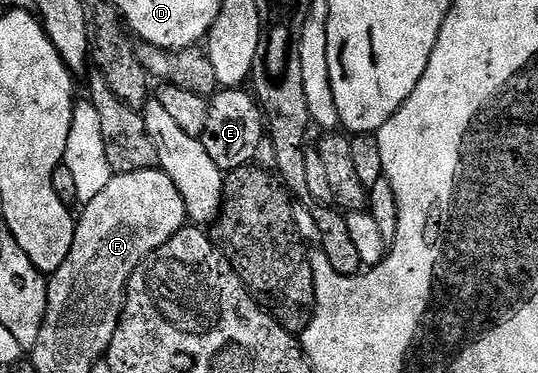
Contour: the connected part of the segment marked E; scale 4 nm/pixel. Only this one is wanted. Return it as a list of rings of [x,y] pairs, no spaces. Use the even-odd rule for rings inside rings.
[[[223,89],[210,96],[209,119],[205,121],[205,133],[201,136],[205,153],[224,171],[248,166],[251,159],[265,143],[265,120],[259,101],[247,89]]]

